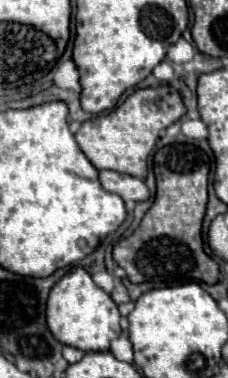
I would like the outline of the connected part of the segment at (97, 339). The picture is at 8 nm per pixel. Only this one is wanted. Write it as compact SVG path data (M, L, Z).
M72 267L52 289L46 303L46 323L52 335L70 347L84 353L108 351L110 341L120 335L120 313L112 297L102 291L82 267Z

